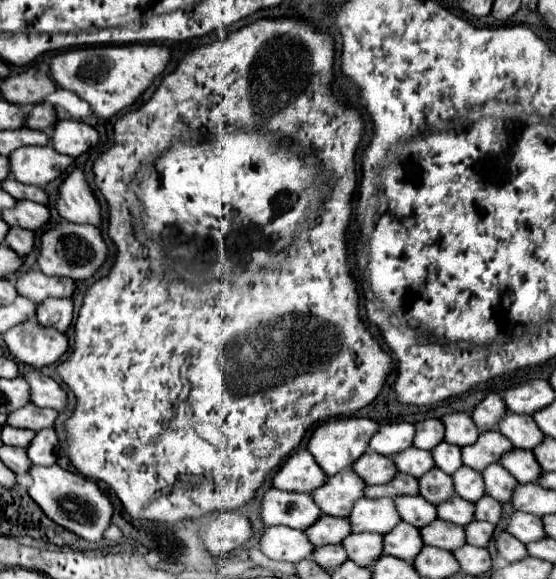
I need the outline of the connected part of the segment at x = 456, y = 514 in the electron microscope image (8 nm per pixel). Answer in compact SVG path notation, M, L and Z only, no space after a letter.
M453 496L449 502L443 502L437 506L437 514L441 520L447 520L459 526L467 526L475 518L475 504L459 496Z

